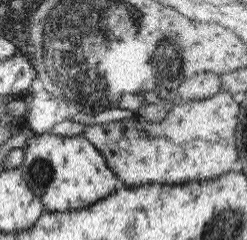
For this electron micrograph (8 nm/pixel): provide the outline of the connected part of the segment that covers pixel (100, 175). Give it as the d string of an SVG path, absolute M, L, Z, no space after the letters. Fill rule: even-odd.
M40 125L18 143L24 151L24 162L20 169L23 171L23 176L28 182L30 189L33 189L34 193L44 203L43 208L45 211L66 212L67 210L79 210L114 193L116 175L106 164L104 157L90 143L90 140L86 139L85 135L79 134L78 136L64 137L52 134Z

